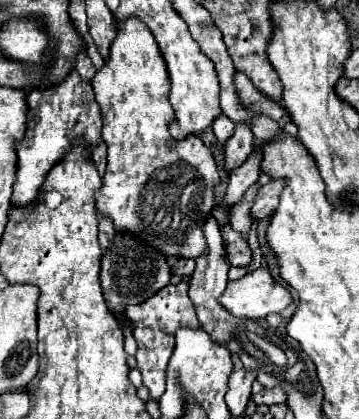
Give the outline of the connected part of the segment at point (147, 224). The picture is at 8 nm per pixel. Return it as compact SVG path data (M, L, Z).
M136 17L118 23L118 37L110 45L110 59L94 75L92 87L102 109L102 139L108 147L108 167L102 177L102 189L96 197L96 211L102 217L110 217L116 231L132 233L132 237L140 237L146 245L156 245L156 249L160 249L166 257L200 257L206 249L204 221L216 205L214 189L220 185L220 175L212 151L200 141L200 137L188 135L180 141L170 137L168 125L174 121L174 111L168 103L170 77L166 61L150 29Z

